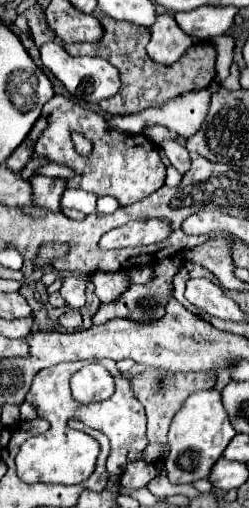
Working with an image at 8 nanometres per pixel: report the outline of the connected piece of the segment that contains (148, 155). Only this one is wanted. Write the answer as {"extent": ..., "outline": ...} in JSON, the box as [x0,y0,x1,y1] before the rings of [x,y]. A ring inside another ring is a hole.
{"extent":[33,96,165,206],"outline":[[[53,96],[43,106],[43,116],[47,116],[49,126],[39,136],[33,156],[45,156],[53,164],[71,168],[75,176],[65,180],[65,188],[81,188],[81,190],[91,190],[97,196],[113,196],[119,200],[121,206],[127,206],[153,194],[157,188],[163,186],[165,166],[159,158],[155,144],[149,138],[141,134],[125,136],[125,134],[113,132],[107,128],[103,114],[83,108],[81,104],[65,96]],[[71,132],[83,134],[93,144],[93,150],[89,152],[89,156],[81,156],[75,152]]]}

